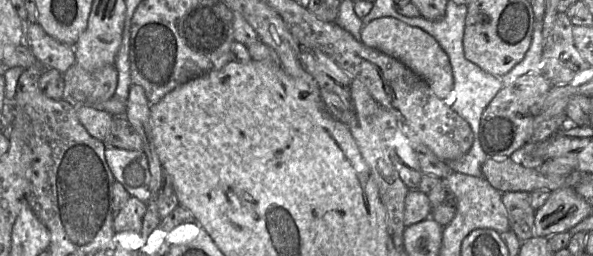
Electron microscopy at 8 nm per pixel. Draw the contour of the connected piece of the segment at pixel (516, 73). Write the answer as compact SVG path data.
M535 22L533 41L521 63L500 79L502 84L512 84L524 74L544 74L544 39L541 22Z

